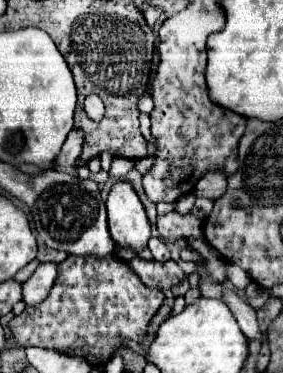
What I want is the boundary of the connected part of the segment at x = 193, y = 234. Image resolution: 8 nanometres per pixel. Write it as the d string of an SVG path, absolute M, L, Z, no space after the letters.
M169 212L157 218L157 230L161 234L161 240L167 244L181 238L201 238L203 236L201 226L203 222L193 214L181 216L177 212Z

